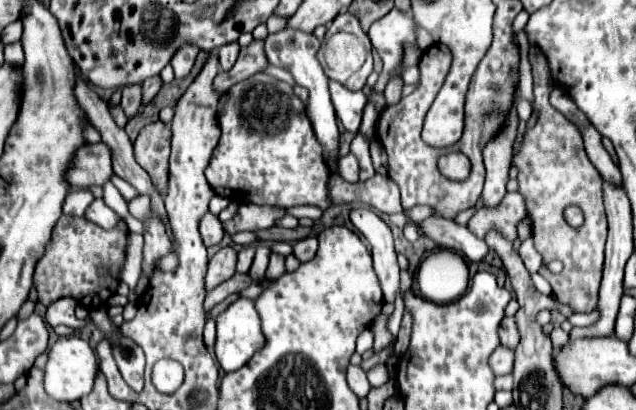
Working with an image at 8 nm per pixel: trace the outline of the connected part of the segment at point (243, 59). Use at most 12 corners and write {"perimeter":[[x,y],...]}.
{"perimeter":[[263,39],[243,47],[231,71],[219,73],[215,87],[225,93],[269,65]]}

